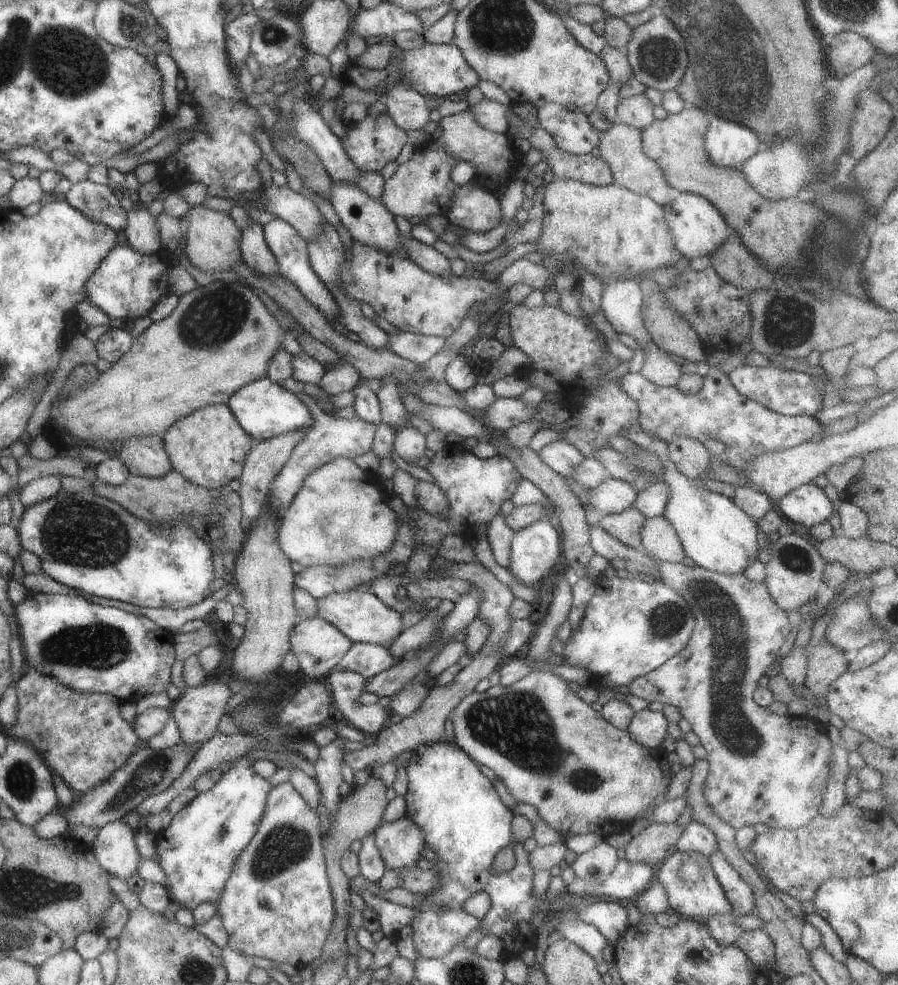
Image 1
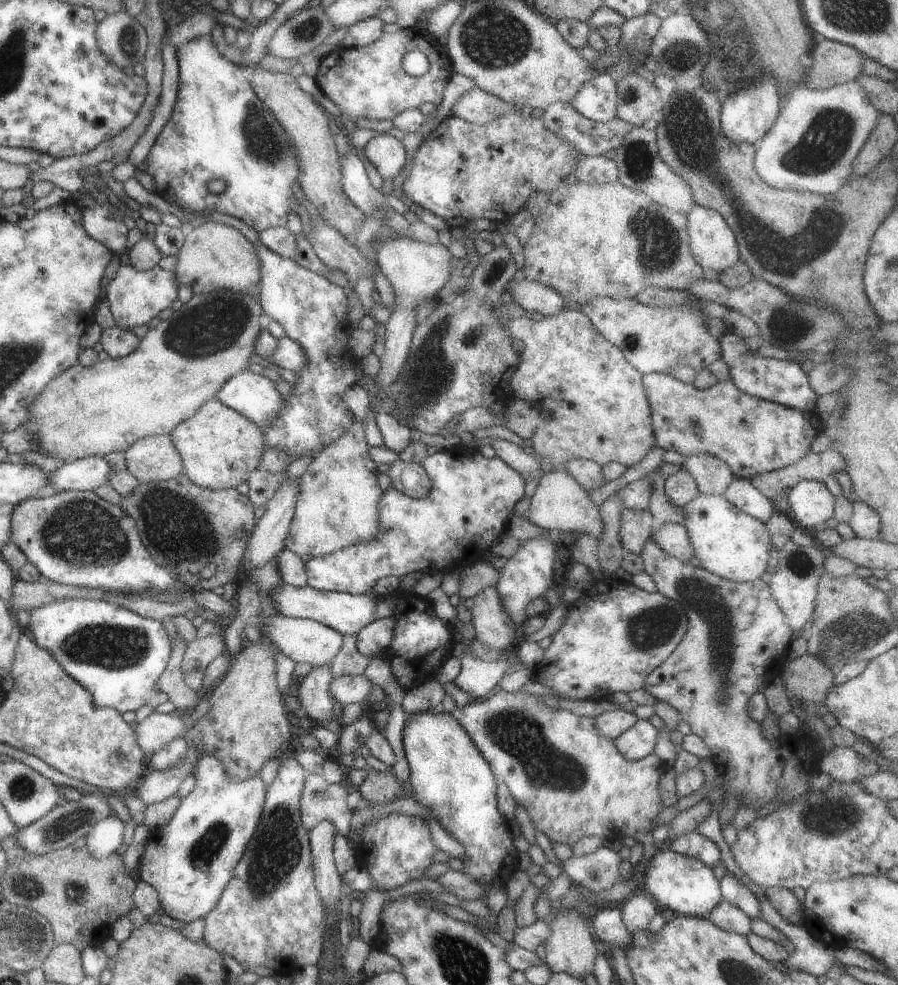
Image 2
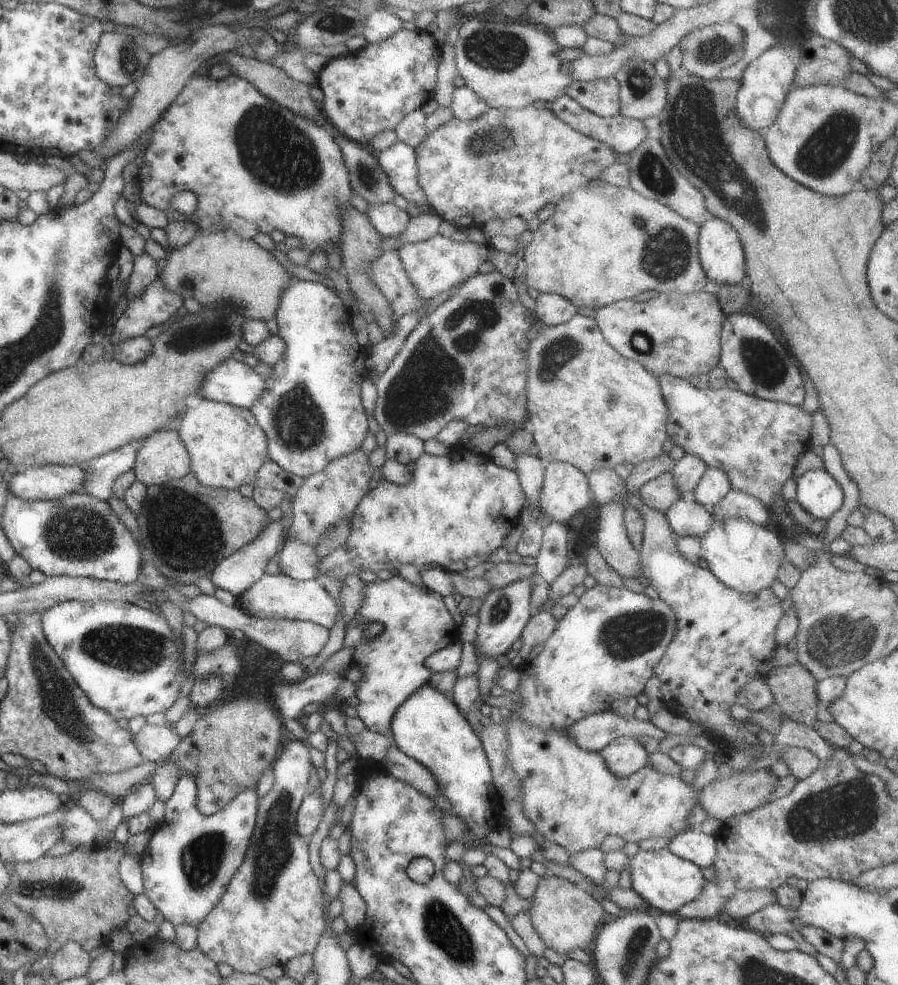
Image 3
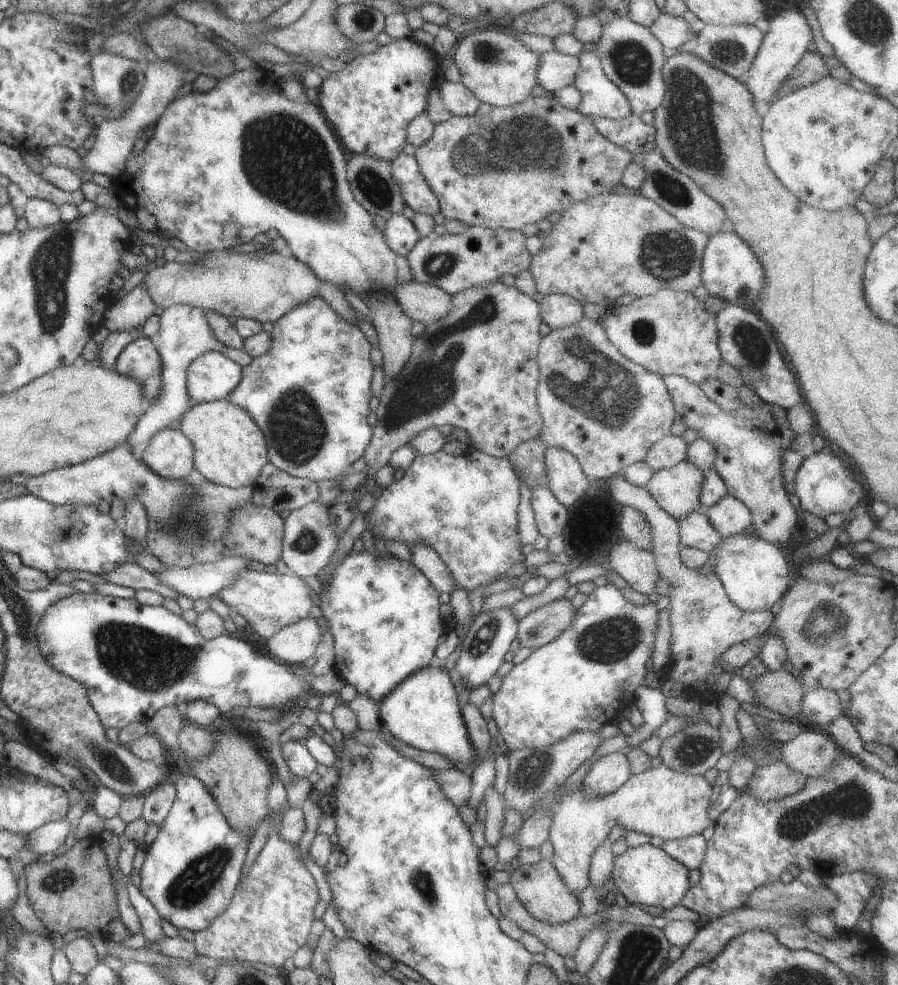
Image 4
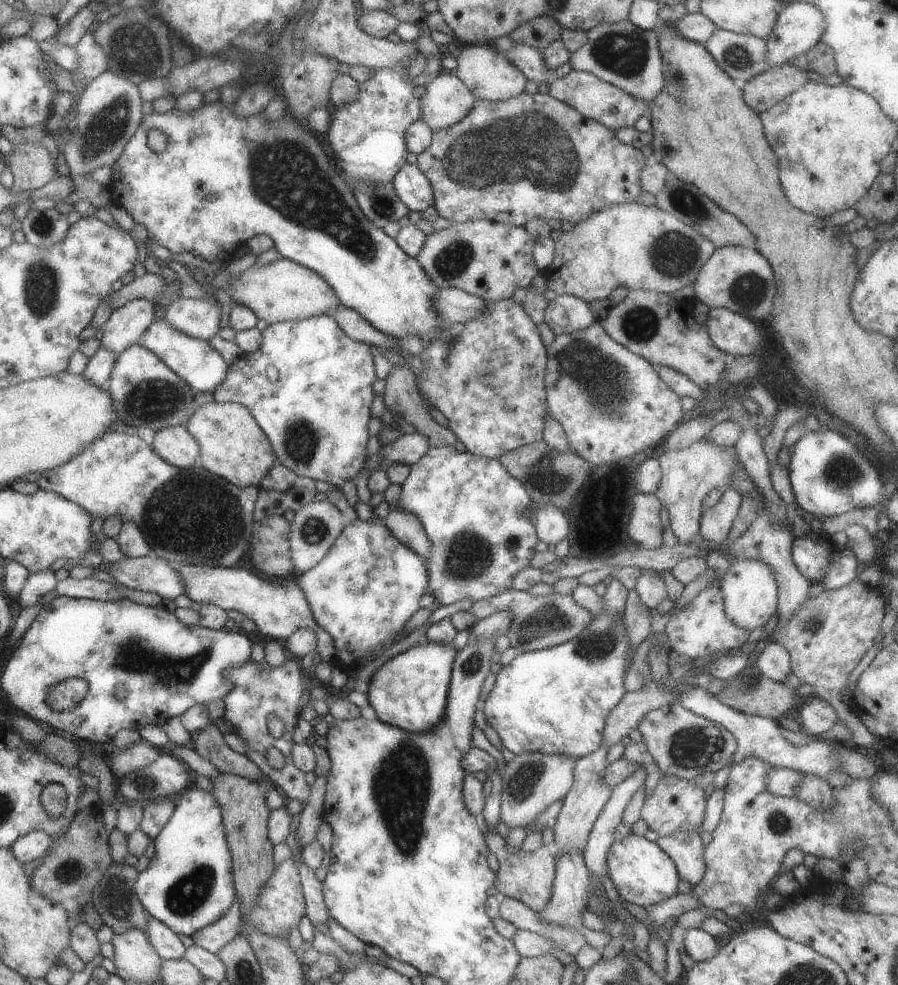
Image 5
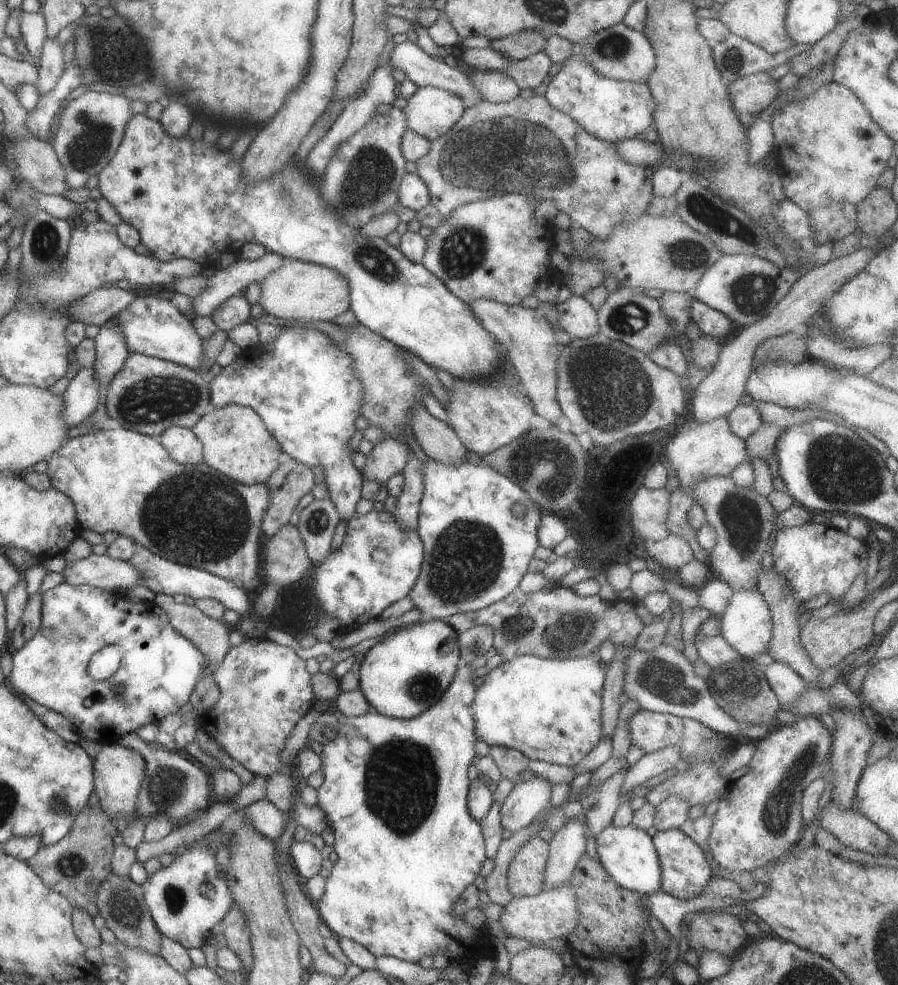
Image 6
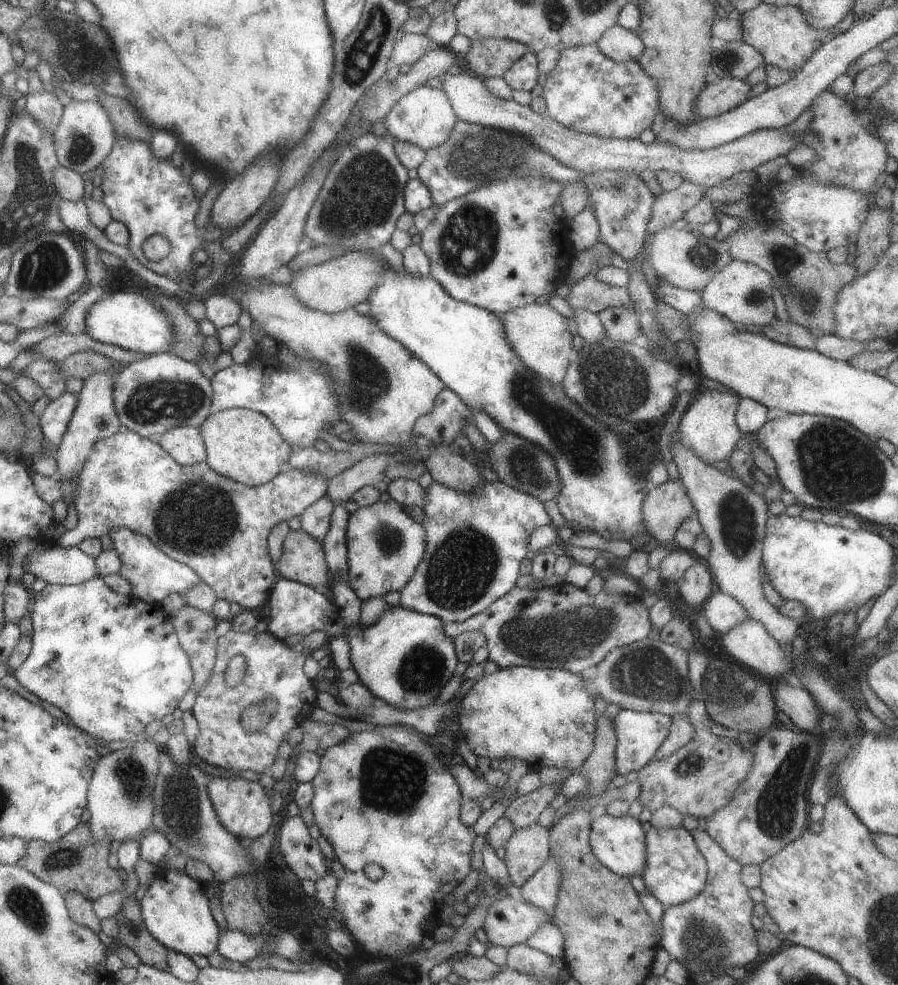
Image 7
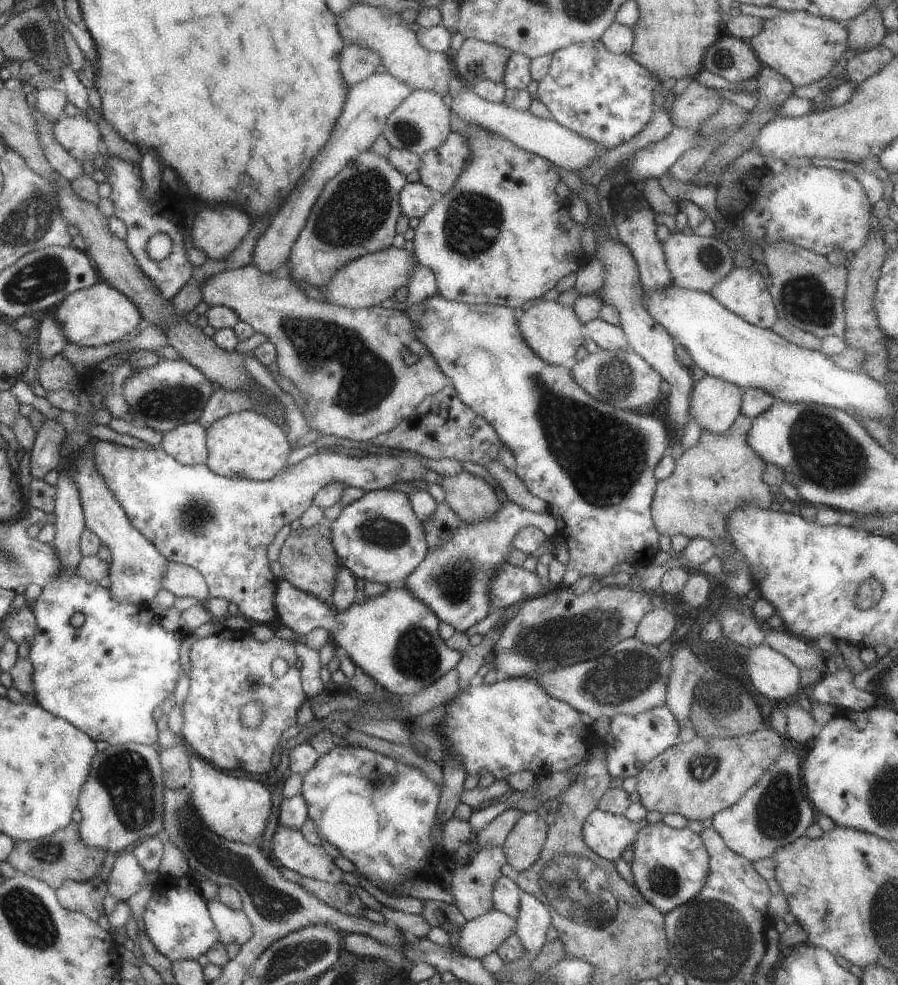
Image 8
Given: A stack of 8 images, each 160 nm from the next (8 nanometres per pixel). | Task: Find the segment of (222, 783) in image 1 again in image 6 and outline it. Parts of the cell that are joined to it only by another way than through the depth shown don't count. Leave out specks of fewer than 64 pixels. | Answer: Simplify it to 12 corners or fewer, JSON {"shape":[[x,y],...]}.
{"shape":[[197,839],[140,885],[161,935],[201,948],[233,904]]}

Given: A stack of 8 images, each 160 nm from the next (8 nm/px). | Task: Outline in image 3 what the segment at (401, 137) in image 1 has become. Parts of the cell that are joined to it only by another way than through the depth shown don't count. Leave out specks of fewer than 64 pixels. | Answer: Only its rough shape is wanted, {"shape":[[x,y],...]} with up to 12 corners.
{"shape":[[397,141],[376,159],[396,194],[435,215],[417,182],[414,149]]}

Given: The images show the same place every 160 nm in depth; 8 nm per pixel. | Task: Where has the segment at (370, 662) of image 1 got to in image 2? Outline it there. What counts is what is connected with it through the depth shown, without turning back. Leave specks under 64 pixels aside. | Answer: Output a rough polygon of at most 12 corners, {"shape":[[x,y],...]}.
{"shape":[[393,618],[375,619],[356,632],[356,649],[371,659],[383,652]]}

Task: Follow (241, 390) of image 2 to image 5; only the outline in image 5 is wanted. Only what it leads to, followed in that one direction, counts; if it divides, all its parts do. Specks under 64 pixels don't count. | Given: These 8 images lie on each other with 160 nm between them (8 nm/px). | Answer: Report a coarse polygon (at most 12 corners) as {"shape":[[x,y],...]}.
{"shape":[[154,318],[137,342],[195,394],[228,364],[207,341]]}

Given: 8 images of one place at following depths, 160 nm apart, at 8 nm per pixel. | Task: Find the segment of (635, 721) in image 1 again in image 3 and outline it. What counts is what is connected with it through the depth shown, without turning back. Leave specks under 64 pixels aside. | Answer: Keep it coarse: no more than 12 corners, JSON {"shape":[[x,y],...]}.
{"shape":[[619,737],[599,750],[605,766],[626,777],[646,764],[636,738]]}

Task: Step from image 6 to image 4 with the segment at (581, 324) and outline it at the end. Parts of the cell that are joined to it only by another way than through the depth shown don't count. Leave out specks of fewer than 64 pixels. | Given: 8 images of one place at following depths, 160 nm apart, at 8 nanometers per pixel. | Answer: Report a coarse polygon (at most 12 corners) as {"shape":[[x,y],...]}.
{"shape":[[548,294],[538,303],[540,321],[551,329],[583,318],[582,304]]}

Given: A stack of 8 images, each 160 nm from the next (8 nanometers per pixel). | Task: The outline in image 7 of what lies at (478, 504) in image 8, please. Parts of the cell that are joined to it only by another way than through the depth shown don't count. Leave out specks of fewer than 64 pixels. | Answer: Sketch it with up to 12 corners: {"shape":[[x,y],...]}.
{"shape":[[455,446],[430,447],[433,481],[461,492],[484,481]]}

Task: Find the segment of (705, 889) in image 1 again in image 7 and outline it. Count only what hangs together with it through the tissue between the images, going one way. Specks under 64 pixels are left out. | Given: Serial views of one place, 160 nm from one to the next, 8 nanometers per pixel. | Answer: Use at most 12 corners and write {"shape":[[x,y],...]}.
{"shape":[[594,815],[588,845],[616,875],[642,875],[641,823]]}

